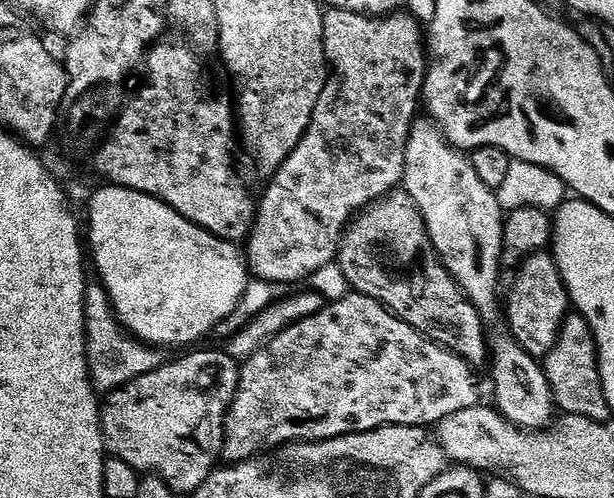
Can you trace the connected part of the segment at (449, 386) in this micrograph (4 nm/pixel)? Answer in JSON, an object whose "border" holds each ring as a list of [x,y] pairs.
{"border":[[[348,293],[341,300],[328,302],[313,317],[305,317],[301,321],[297,321],[289,329],[285,329],[277,337],[273,337],[242,364],[237,393],[233,397],[231,407],[227,410],[227,420],[223,430],[222,458],[228,464],[240,463],[246,459],[254,459],[256,455],[274,452],[289,443],[319,443],[323,439],[336,439],[342,435],[356,435],[362,431],[375,431],[378,427],[430,428],[445,417],[449,417],[449,413],[461,413],[461,409],[476,406],[476,372],[471,369],[459,371],[459,367],[461,368],[461,360],[453,352],[446,351],[441,345],[427,339],[417,329],[413,329],[405,321],[401,321],[396,315],[392,315],[386,307],[382,307],[377,301],[373,301],[373,297]]]}

